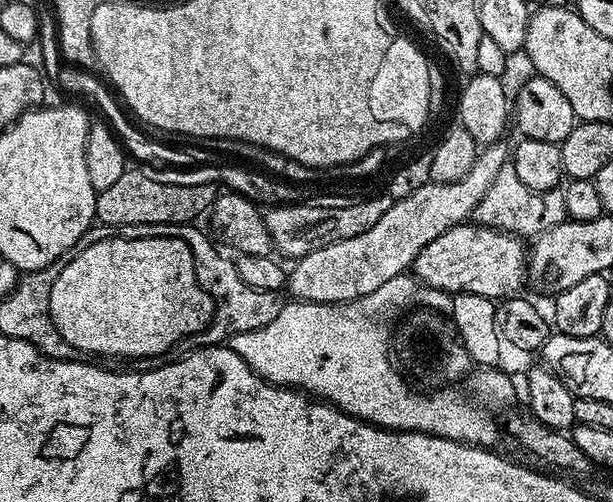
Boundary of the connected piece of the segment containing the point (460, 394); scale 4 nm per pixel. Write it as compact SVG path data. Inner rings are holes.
M401 275L394 277L389 279L389 283L381 283L381 287L377 287L377 291L369 295L337 305L292 300L284 304L273 323L265 323L265 327L257 331L241 331L239 349L235 353L241 355L241 359L245 359L245 363L264 381L288 389L300 389L312 398L334 405L342 413L348 413L359 421L377 425L381 429L397 429L400 433L432 433L434 437L448 437L450 441L462 441L468 445L494 446L494 441L499 437L495 430L495 421L489 410L479 406L479 401L493 409L499 409L514 399L515 385L505 374L495 373L499 371L480 372L483 374L475 381L475 394L459 389L463 387L444 387L434 391L419 391L423 393L410 393L402 375L391 370L393 333L392 330L391 333L387 330L387 317L393 316L398 309L435 309L437 305L432 298L435 297L432 290L421 289L418 280L405 280L407 279Z

